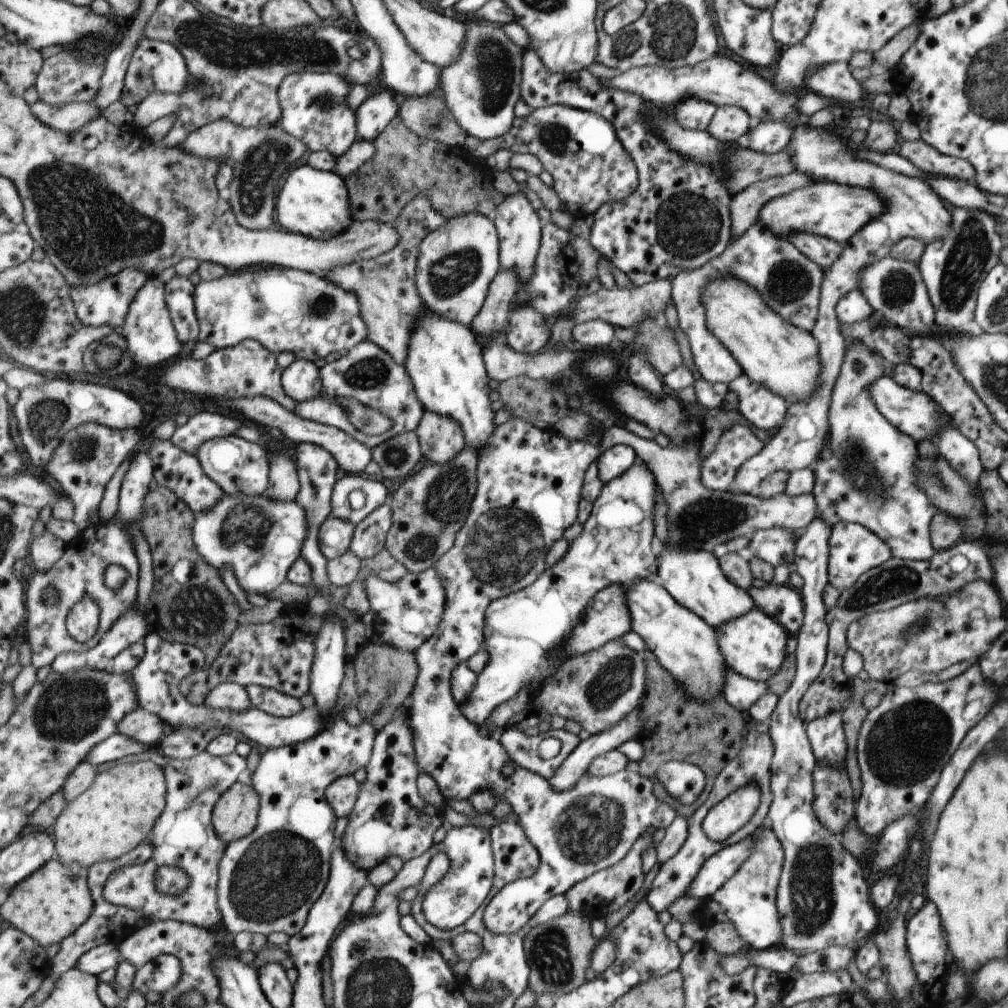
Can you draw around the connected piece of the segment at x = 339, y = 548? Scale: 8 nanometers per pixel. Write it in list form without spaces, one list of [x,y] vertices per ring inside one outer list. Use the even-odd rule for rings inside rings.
[[[332,514],[321,524],[319,546],[329,561],[343,556],[350,550],[353,529],[353,522],[343,520],[343,518],[335,518]]]

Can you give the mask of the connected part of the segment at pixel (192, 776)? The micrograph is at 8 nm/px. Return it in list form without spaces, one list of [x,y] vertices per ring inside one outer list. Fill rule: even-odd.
[[[205,751],[187,760],[173,759],[164,767],[168,779],[168,806],[156,822],[149,841],[153,844],[153,858],[142,865],[118,869],[105,885],[105,898],[119,907],[137,910],[145,920],[161,922],[178,920],[211,930],[223,921],[218,905],[220,864],[228,850],[227,843],[217,834],[213,821],[216,804],[247,772],[247,758],[233,753],[217,757]],[[161,866],[179,866],[189,874],[191,886],[185,894],[169,896],[155,886],[157,870]]]

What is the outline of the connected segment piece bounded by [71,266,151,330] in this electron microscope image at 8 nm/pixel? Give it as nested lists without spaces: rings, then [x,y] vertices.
[[[129,266],[123,272],[101,280],[99,284],[79,286],[79,288],[71,287],[78,317],[81,322],[85,323],[85,326],[109,326],[115,330],[121,330],[125,326],[133,301],[136,300],[137,294],[141,292],[141,288],[149,282],[150,278],[151,276],[147,272],[143,272],[135,266]]]

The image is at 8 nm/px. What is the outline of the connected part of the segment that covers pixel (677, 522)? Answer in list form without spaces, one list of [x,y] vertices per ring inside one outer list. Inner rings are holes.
[[[615,424],[601,434],[601,452],[599,454],[618,444],[631,447],[637,459],[645,462],[647,468],[653,472],[653,478],[656,479],[656,484],[659,486],[657,490],[660,492],[662,503],[667,506],[667,546],[673,548],[673,550],[689,550],[689,552],[691,550],[703,550],[703,552],[711,554],[715,546],[723,545],[737,536],[744,536],[745,534],[753,536],[755,531],[759,529],[781,527],[792,531],[805,530],[812,523],[813,518],[817,516],[816,499],[811,493],[789,495],[783,491],[771,498],[759,498],[759,496],[732,492],[731,490],[707,490],[701,484],[699,438],[695,438],[695,442],[689,442],[685,446],[669,444],[665,448],[661,448],[655,441],[641,438],[641,436],[629,432],[623,425]]]

